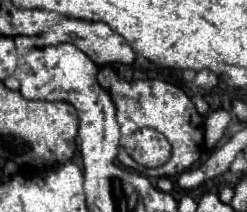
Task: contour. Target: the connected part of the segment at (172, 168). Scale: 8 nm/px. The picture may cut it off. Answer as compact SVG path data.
M102 67L98 73L98 83L102 89L110 93L110 99L116 107L116 119L122 129L122 135L128 137L130 133L138 131L140 127L150 127L160 131L172 143L172 157L160 167L146 169L138 165L126 151L118 153L118 161L126 169L134 169L148 177L176 177L186 171L192 163L202 157L204 151L204 117L198 115L190 97L176 85L170 85L160 79L142 79L142 81L124 81L120 79L112 67Z

